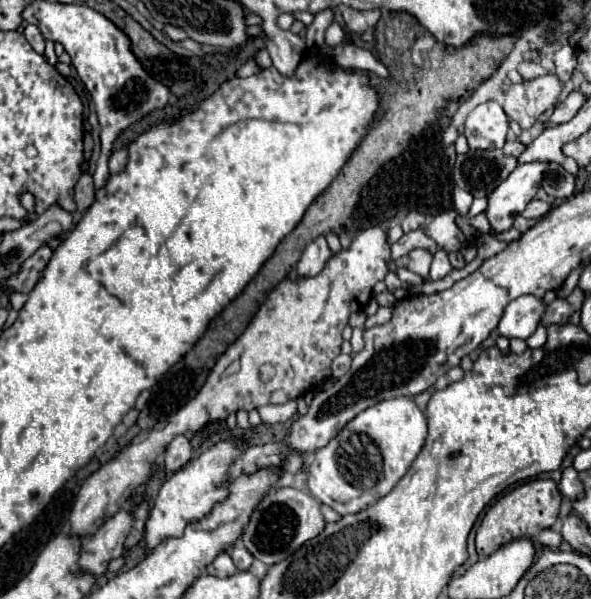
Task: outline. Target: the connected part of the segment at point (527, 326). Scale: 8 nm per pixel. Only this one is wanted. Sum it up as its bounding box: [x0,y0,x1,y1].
[496,294,546,340]

